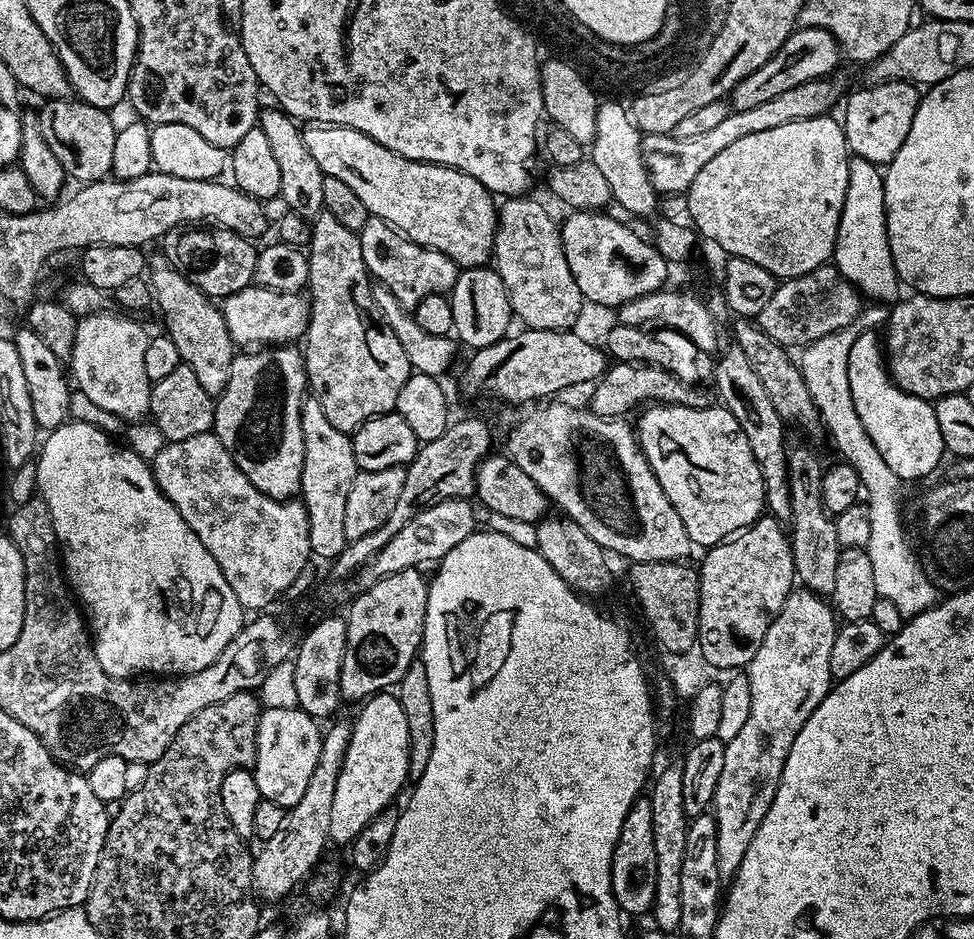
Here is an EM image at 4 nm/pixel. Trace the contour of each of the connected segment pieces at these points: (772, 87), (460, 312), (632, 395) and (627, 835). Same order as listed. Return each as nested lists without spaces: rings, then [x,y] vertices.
[[[811,26],[797,27],[786,42],[761,68],[754,70],[742,82],[738,82],[731,90],[730,104],[735,111],[742,112],[754,110],[762,106],[768,99],[774,98],[774,94],[782,94],[782,90],[790,90],[790,86],[798,86],[802,82],[822,80],[831,77],[836,63],[842,60],[840,45],[832,33],[826,28],[814,28]]]
[[[495,267],[465,268],[459,273],[450,293],[453,310],[454,336],[461,345],[469,344],[469,349],[475,350],[496,344],[509,335],[511,324],[514,324],[514,313],[510,306],[510,298],[506,294],[506,286],[496,273]]]
[[[645,362],[613,363],[608,371],[595,381],[590,411],[595,416],[605,418],[624,418],[635,404],[655,406],[657,404],[681,404],[687,408],[710,408],[714,404],[711,387],[697,386],[680,381],[666,369],[657,368]]]
[[[641,796],[633,804],[622,822],[618,841],[611,856],[611,884],[616,904],[625,914],[647,913],[654,898],[654,883],[657,882],[654,832],[651,825],[651,809],[647,797]]]

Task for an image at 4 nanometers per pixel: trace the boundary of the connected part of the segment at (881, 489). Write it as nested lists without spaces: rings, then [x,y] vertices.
[[[856,326],[826,334],[826,338],[818,338],[818,342],[808,345],[799,353],[798,363],[801,374],[806,378],[810,398],[814,398],[823,427],[826,432],[828,428],[828,436],[832,439],[833,446],[844,455],[841,457],[847,464],[858,470],[863,491],[867,496],[869,492],[866,503],[870,514],[870,542],[866,545],[866,551],[870,558],[870,567],[874,569],[877,597],[891,600],[904,618],[911,618],[938,603],[938,589],[929,582],[928,575],[914,551],[914,544],[908,541],[908,532],[904,529],[903,518],[900,517],[902,482],[894,474],[894,470],[886,466],[886,458],[878,454],[878,446],[874,446],[870,434],[866,434],[866,426],[862,426],[862,418],[858,418],[858,410],[854,410],[848,359],[850,346],[854,346],[860,334],[861,329]]]

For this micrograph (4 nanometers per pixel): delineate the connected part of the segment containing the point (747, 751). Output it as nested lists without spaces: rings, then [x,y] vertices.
[[[800,586],[791,592],[782,606],[782,610],[774,618],[770,630],[766,630],[766,638],[762,638],[762,646],[758,646],[758,654],[748,663],[746,675],[750,682],[750,718],[746,718],[746,726],[732,740],[724,745],[726,763],[722,765],[722,778],[718,778],[718,790],[714,790],[711,815],[716,818],[716,841],[718,842],[718,874],[721,881],[731,881],[736,875],[738,866],[742,866],[742,858],[746,858],[746,850],[758,830],[762,826],[762,818],[766,818],[766,810],[770,810],[770,802],[774,802],[774,794],[778,790],[778,782],[782,778],[782,766],[786,766],[786,758],[790,754],[790,746],[794,746],[794,738],[798,738],[798,730],[806,726],[806,718],[814,714],[818,702],[826,698],[828,689],[834,681],[830,674],[830,649],[834,647],[834,638],[838,627],[838,617],[825,597],[809,592]]]

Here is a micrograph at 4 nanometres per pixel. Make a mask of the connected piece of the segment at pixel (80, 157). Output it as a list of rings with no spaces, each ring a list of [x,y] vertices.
[[[52,98],[38,108],[40,118],[40,129],[42,138],[46,140],[46,146],[50,146],[54,158],[62,162],[65,173],[72,176],[78,182],[89,182],[103,180],[111,173],[114,162],[114,138],[118,131],[118,124],[111,120],[109,113],[103,108],[95,108],[79,98]]]

